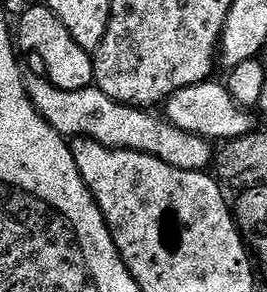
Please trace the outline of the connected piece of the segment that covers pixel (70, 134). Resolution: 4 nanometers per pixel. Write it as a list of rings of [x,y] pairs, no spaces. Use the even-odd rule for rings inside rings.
[[[30,73],[25,79],[29,99],[35,104],[38,112],[60,134],[64,134],[66,139],[90,138],[116,150],[143,152],[180,170],[205,170],[208,162],[210,165],[214,161],[215,146],[210,139],[200,138],[191,132],[183,132],[183,128],[175,128],[175,124],[171,124],[164,116],[156,118],[148,109],[125,106],[122,102],[111,100],[111,96],[96,88],[88,90],[55,88],[55,84],[51,84],[48,78],[37,74]]]

